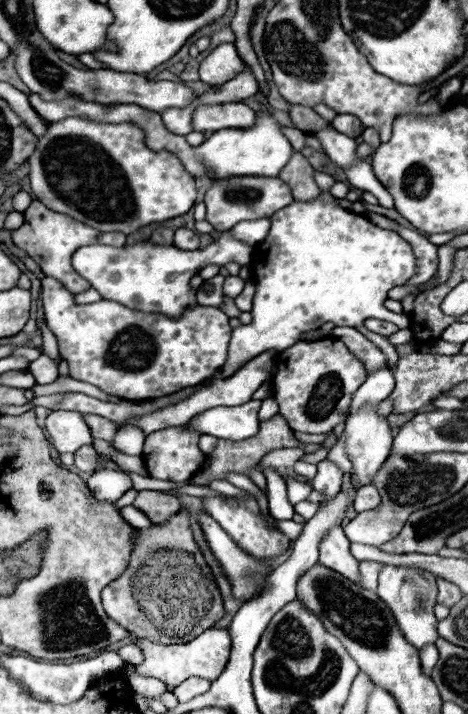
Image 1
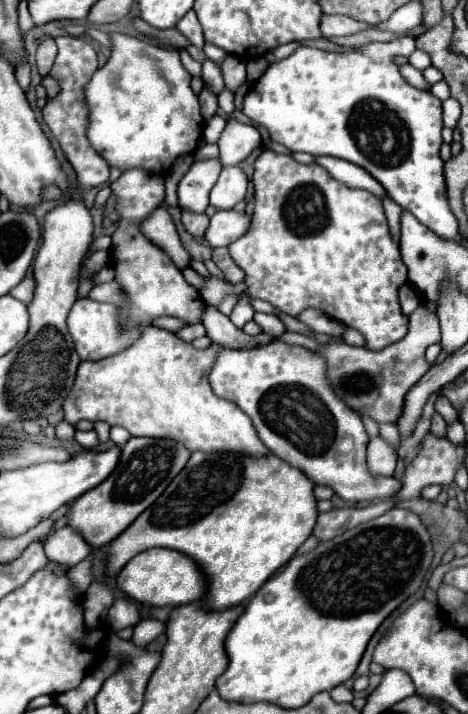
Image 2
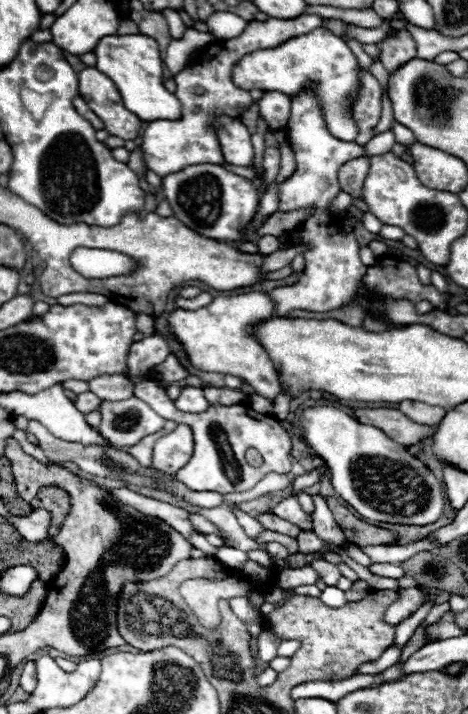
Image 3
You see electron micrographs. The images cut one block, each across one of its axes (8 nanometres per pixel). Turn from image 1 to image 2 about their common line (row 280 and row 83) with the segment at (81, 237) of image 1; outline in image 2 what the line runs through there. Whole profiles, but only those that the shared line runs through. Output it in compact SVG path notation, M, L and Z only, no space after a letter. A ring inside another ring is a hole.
M60 36L60 38L56 38L56 44L58 44L58 56L54 60L50 76L54 76L58 80L62 90L56 98L48 100L42 114L44 114L48 128L52 130L54 138L60 142L60 148L64 150L66 158L74 166L78 184L80 186L100 186L108 180L110 168L108 168L106 160L100 154L96 154L92 144L88 144L88 138L86 138L88 106L84 104L84 84L88 84L88 80L92 78L92 74L96 70L96 52L92 50L90 44L86 44L80 38L72 38L72 36Z

